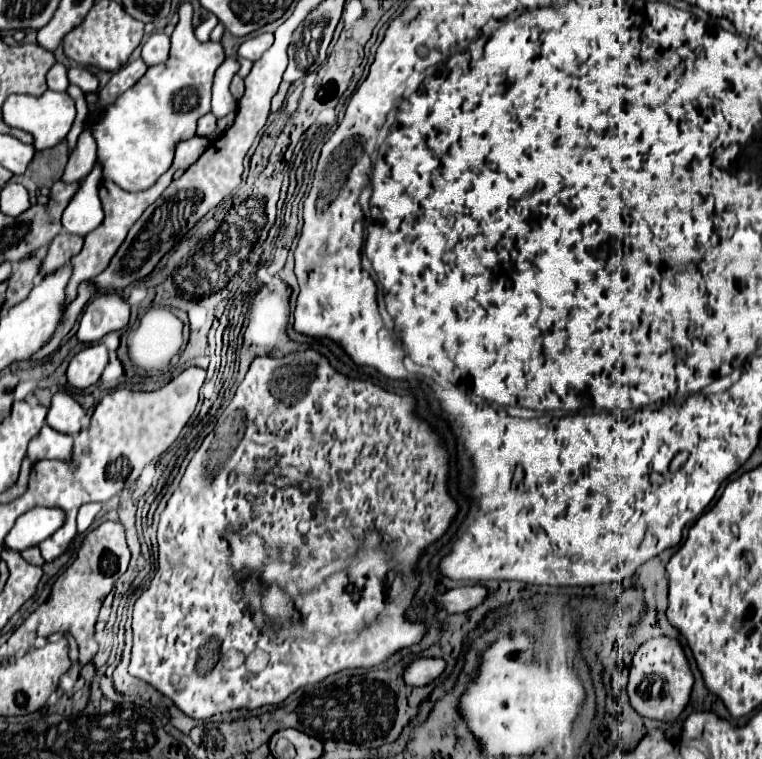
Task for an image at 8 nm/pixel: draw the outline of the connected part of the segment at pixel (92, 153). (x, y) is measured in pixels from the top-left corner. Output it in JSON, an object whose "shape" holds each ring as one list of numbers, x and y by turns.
{"shape":[[89,122,87,126,89,128,85,128,81,132,77,146,73,148,73,152,69,156,69,162,67,162,67,168,63,174,63,180,67,180,67,182,75,182,75,180,81,180,83,176,87,176,97,158,97,144,95,144,93,130,91,130,93,122]]}

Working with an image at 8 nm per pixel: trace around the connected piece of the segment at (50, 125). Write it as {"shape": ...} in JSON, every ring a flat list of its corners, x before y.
{"shape":[[47,90,39,98,25,96,25,94,15,94,15,96,9,96,3,104,3,120,9,126,31,132,35,136,35,148,45,150,45,148,55,146,57,142,61,142,67,136,69,126,75,120,75,102,69,94,53,92,53,90]]}

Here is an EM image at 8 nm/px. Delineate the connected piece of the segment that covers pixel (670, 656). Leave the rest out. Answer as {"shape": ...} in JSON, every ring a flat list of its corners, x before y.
{"shape":[[665,636,651,638,637,650,631,664,631,674,629,674,629,700,637,714,641,714,643,718,671,724,685,710,691,688,693,688,693,674,689,670,683,648,677,640,671,640]]}

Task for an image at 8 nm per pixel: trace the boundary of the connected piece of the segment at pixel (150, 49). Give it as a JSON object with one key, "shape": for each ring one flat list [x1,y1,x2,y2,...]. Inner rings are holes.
{"shape":[[153,32,141,50,141,60,151,68,157,64,163,64,169,56,169,36,163,32]]}

